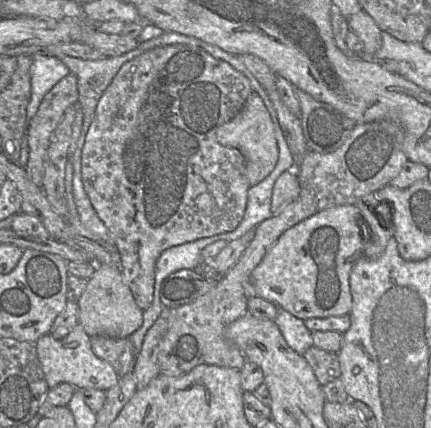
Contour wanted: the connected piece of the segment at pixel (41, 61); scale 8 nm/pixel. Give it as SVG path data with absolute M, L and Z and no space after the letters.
M44 53L33 55L30 69L31 98L27 106L28 126L29 121L37 113L44 96L69 73L69 68L58 57Z

